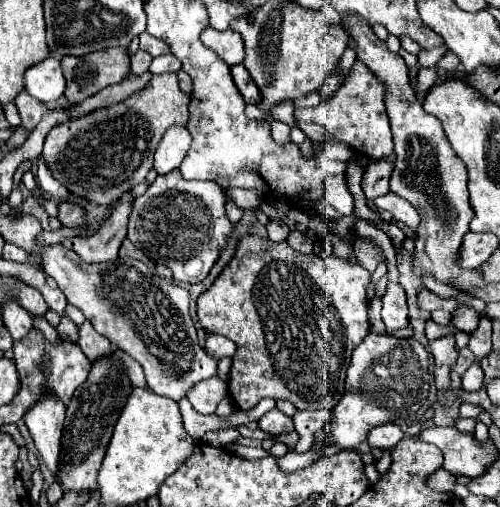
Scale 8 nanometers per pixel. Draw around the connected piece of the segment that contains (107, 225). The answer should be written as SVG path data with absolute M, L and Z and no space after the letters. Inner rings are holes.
M127 191L111 209L109 219L91 237L67 239L67 249L73 249L87 263L101 263L117 259L121 241L127 237L127 221L131 215L135 195Z

